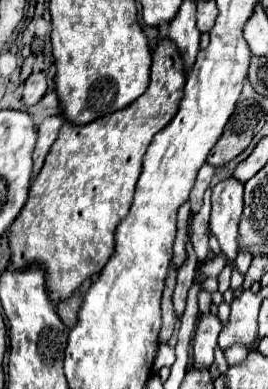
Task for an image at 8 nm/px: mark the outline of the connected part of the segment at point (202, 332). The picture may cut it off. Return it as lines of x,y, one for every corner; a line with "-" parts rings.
215,313
201,315
195,337
193,337
193,365
211,367
213,353
217,347
217,337
221,333
221,321

